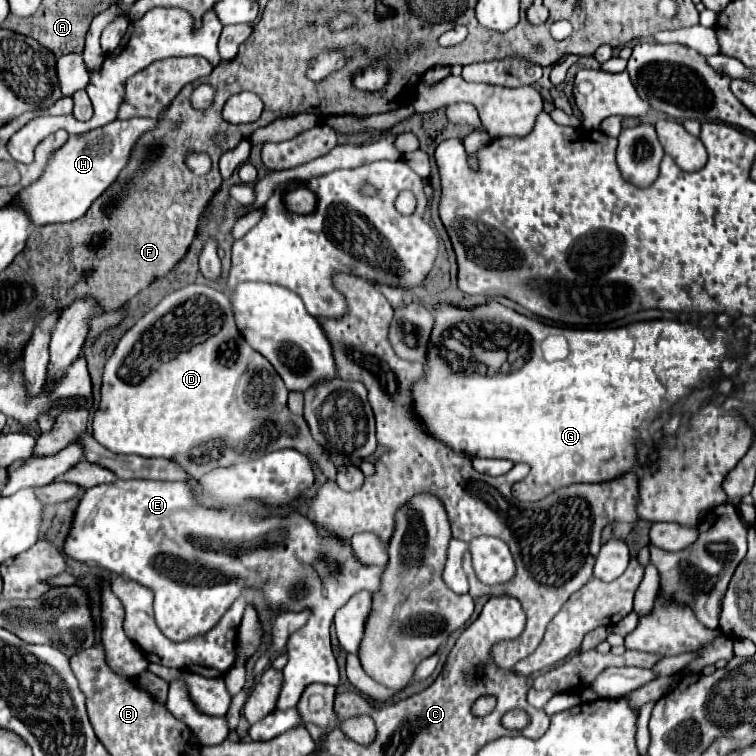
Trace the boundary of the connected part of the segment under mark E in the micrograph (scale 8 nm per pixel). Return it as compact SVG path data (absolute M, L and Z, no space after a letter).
M116 480L90 488L80 500L64 552L78 562L94 562L104 570L150 588L154 592L156 624L172 642L184 642L206 634L246 588L260 590L270 612L310 610L308 622L292 632L286 644L288 664L282 670L284 682L278 698L278 708L282 710L296 706L302 690L312 682L338 684L338 664L330 648L330 626L334 614L362 590L370 592L370 596L378 594L378 590L382 590L384 574L382 566L362 564L350 542L342 542L338 534L322 530L314 520L300 512L260 518L236 508L204 506L196 500L196 492L188 482Z

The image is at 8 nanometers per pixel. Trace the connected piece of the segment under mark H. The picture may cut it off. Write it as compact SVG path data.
M162 114L158 118L136 116L130 120L114 120L86 134L70 136L68 142L60 150L56 150L56 154L50 158L40 180L24 188L16 198L26 208L26 214L30 216L32 224L44 226L82 218L92 206L92 202L116 182L118 174L130 160L132 148L136 146L138 138L146 132L152 132L160 118Z

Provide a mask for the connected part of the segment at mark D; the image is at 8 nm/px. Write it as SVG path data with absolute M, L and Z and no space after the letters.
M188 284L164 296L120 338L104 368L102 402L94 414L92 436L116 454L170 458L194 478L280 448L300 450L318 462L326 478L334 478L334 464L328 460L324 448L312 440L304 418L288 410L286 398L288 390L274 366L242 338L234 322L230 298L206 284Z

